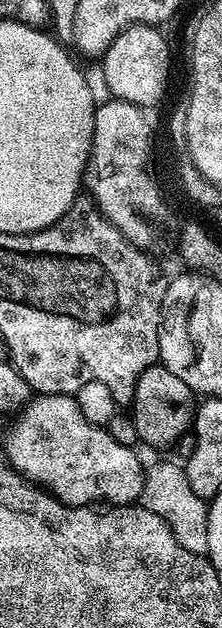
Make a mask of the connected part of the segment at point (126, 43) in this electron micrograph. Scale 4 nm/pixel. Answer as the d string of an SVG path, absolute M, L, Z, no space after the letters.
M135 23L124 30L112 41L112 45L101 56L102 75L106 78L109 94L126 103L134 103L143 109L154 107L166 91L170 79L170 47L161 35L159 28L145 23Z

